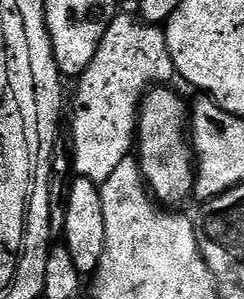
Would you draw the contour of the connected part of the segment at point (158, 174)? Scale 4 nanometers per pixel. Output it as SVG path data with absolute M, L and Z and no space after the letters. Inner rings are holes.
M167 85L153 86L143 96L139 106L137 132L137 158L143 179L152 196L165 205L183 203L187 198L192 198L197 170L193 147L189 142L189 107L171 89Z

